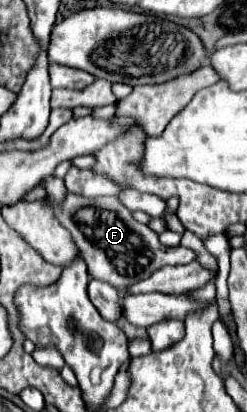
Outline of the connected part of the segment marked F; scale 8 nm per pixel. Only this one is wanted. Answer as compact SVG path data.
M66 193L66 201L60 211L56 211L56 219L72 233L84 261L88 265L88 273L94 279L106 281L116 289L126 289L144 277L150 277L156 269L164 265L192 263L198 259L198 253L188 247L166 247L158 241L158 235L144 223L132 217L132 211L124 207L116 197L72 197Z

